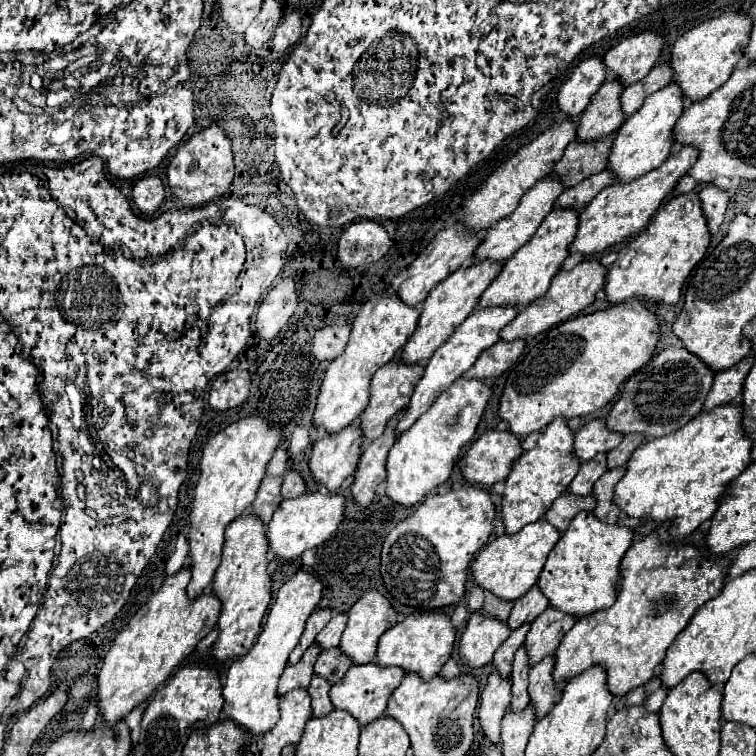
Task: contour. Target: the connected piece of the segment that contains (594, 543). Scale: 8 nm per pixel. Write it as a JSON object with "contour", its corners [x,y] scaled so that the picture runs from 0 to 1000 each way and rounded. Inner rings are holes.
{"contour":[[[767,676],[728,729],[712,766],[712,776],[725,790],[728,803],[751,811],[759,819],[770,819],[810,803],[815,792],[812,774],[817,769],[817,747],[833,724],[833,716],[836,702],[831,697],[817,692],[804,694],[788,687],[783,679]]]}

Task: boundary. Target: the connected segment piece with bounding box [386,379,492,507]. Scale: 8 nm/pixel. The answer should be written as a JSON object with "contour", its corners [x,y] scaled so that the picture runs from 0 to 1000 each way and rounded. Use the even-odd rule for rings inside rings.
{"contour":[[[606,501],[571,533],[563,546],[556,549],[556,554],[550,554],[550,560],[529,581],[524,581],[511,610],[511,657],[521,668],[545,671],[595,631],[611,591],[630,573],[648,522],[651,515],[638,504]]]}

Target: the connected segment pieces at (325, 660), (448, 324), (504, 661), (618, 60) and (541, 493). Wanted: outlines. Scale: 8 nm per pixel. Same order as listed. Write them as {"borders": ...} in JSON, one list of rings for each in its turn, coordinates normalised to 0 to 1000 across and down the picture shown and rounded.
{"borders":[[[[442,856],[421,866],[421,874],[415,880],[415,893],[429,896],[437,906],[442,906],[455,896],[460,885],[463,885],[463,872],[447,856]]],[[[638,345],[632,351],[619,351],[616,356],[608,356],[608,358],[598,361],[593,369],[587,369],[585,374],[579,374],[566,388],[563,398],[558,401],[550,438],[545,440],[540,454],[532,459],[529,478],[534,483],[566,478],[571,472],[571,467],[582,459],[582,454],[587,454],[587,448],[593,448],[598,443],[598,438],[603,438],[603,433],[630,409],[630,401],[632,401],[638,385],[651,374],[651,369],[661,361],[661,356],[664,356],[664,348]]],[[[690,827],[688,832],[680,832],[680,835],[675,837],[675,843],[667,848],[667,853],[653,864],[651,880],[653,880],[653,885],[661,890],[661,896],[672,896],[672,890],[677,888],[680,864],[683,864],[683,858],[693,851],[698,832],[701,832],[701,827]]],[[[868,41],[836,46],[799,70],[796,83],[804,97],[810,97],[825,115],[831,115],[857,99],[873,73],[876,60],[878,49]]],[[[735,554],[714,575],[704,597],[690,599],[680,612],[667,636],[667,652],[661,665],[661,684],[667,689],[669,705],[685,705],[693,694],[720,684],[720,676],[751,647],[751,639],[762,631],[767,610],[759,599],[759,575],[746,554]]]]}

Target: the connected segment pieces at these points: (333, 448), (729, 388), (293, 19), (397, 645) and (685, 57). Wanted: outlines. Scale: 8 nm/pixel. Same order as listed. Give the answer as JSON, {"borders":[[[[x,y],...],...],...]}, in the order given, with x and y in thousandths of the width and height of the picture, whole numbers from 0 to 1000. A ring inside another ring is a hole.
{"borders":[[[[471,562],[458,565],[450,575],[429,575],[429,581],[415,589],[407,610],[415,636],[442,652],[452,636],[471,623],[476,591],[479,570]]],[[[995,470],[984,472],[971,485],[947,493],[944,509],[942,509],[942,515],[931,530],[929,544],[942,544],[950,536],[960,536],[960,533],[974,530],[981,520],[981,509],[984,509],[984,501],[987,501],[992,485],[995,485]]],[[[381,15],[373,25],[373,30],[365,36],[362,41],[362,65],[368,70],[381,67],[389,57],[397,54],[397,38],[399,38],[399,25],[397,25],[397,15]]],[[[553,811],[540,813],[534,821],[524,824],[519,832],[513,832],[500,851],[497,877],[503,882],[529,882],[534,890],[550,890],[558,901],[574,898],[585,880],[593,874],[598,856],[601,856],[601,829],[595,824],[595,816],[587,811]]],[[[976,15],[958,17],[950,25],[937,25],[913,38],[892,57],[884,83],[889,91],[889,110],[899,115],[905,131],[929,134],[966,102],[971,86],[981,78],[981,67],[992,52],[995,30],[997,28],[989,20]]]]}

